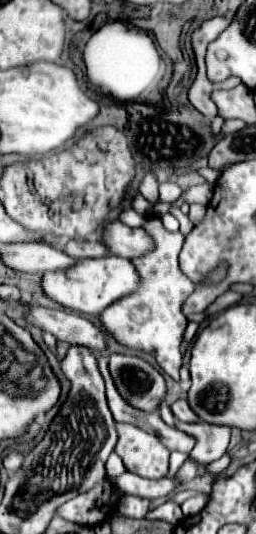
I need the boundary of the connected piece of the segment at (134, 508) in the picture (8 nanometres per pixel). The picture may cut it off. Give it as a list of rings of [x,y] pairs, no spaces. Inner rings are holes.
[[[123,496],[123,500],[119,500],[117,504],[117,510],[129,518],[143,518],[143,512],[149,510],[149,504],[149,500],[139,496]]]

